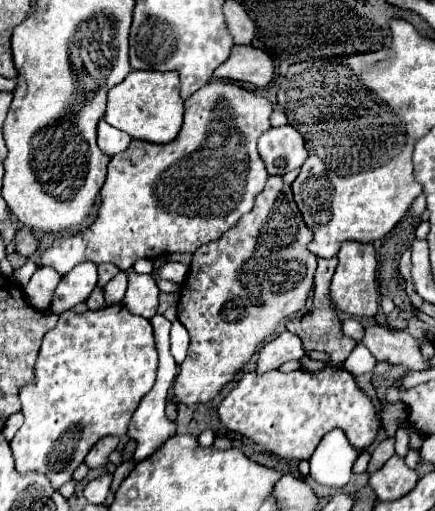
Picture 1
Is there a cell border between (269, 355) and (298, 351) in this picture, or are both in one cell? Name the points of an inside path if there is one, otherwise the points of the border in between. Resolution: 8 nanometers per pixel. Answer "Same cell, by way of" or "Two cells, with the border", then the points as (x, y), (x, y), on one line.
Same cell, by way of (271, 349)

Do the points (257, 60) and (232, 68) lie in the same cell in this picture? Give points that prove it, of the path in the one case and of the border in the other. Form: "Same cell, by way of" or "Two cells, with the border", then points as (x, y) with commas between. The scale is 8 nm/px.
Same cell, by way of (245, 66)

